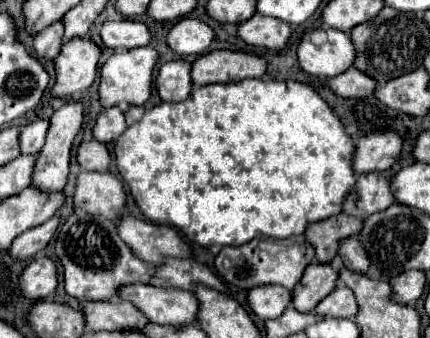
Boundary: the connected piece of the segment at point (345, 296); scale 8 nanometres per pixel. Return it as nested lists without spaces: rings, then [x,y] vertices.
[[[339,281],[333,295],[327,295],[327,299],[323,299],[315,307],[315,311],[325,317],[351,317],[353,319],[359,311],[359,305],[353,291],[343,281]]]

